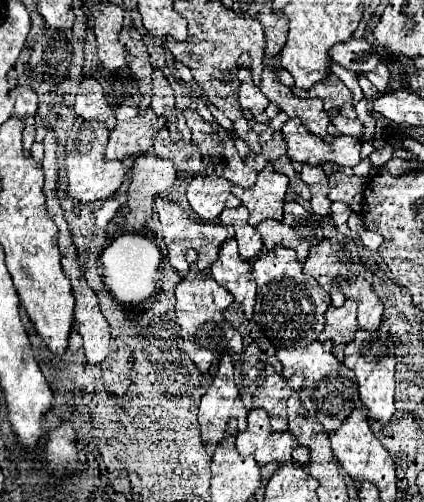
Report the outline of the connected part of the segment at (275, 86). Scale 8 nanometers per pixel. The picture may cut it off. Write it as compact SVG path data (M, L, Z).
M273 58L263 60L263 74L261 74L261 92L269 98L269 102L277 104L281 112L289 114L291 118L301 118L303 126L313 132L315 136L321 136L325 142L331 142L331 134L327 132L329 126L329 114L323 110L323 102L319 98L299 98L295 96L287 86L283 86L277 80L275 74L275 62Z

